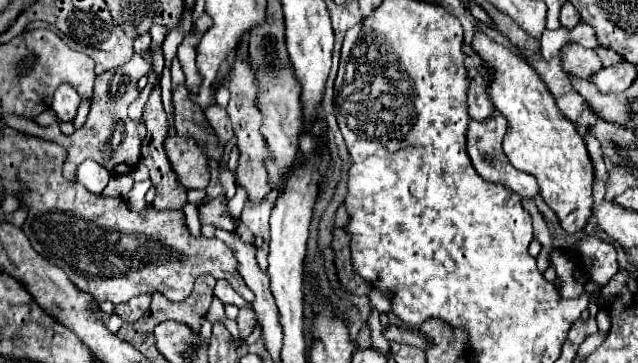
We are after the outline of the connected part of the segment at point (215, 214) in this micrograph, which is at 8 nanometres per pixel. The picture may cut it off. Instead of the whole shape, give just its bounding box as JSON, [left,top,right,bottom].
[199,195,237,231]

